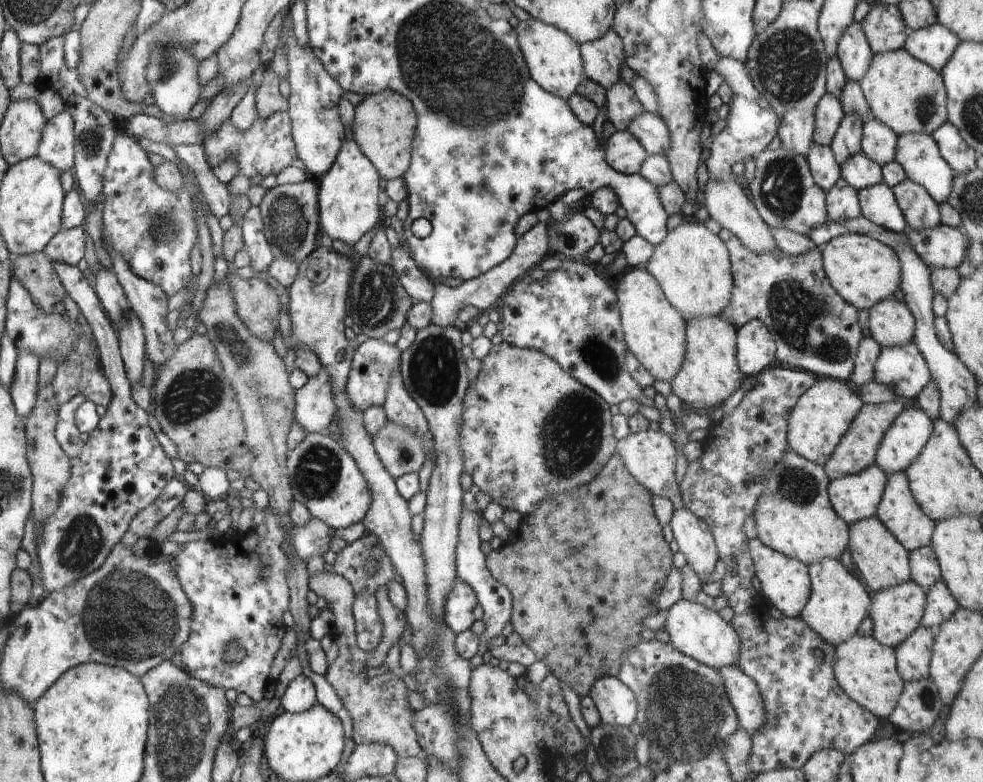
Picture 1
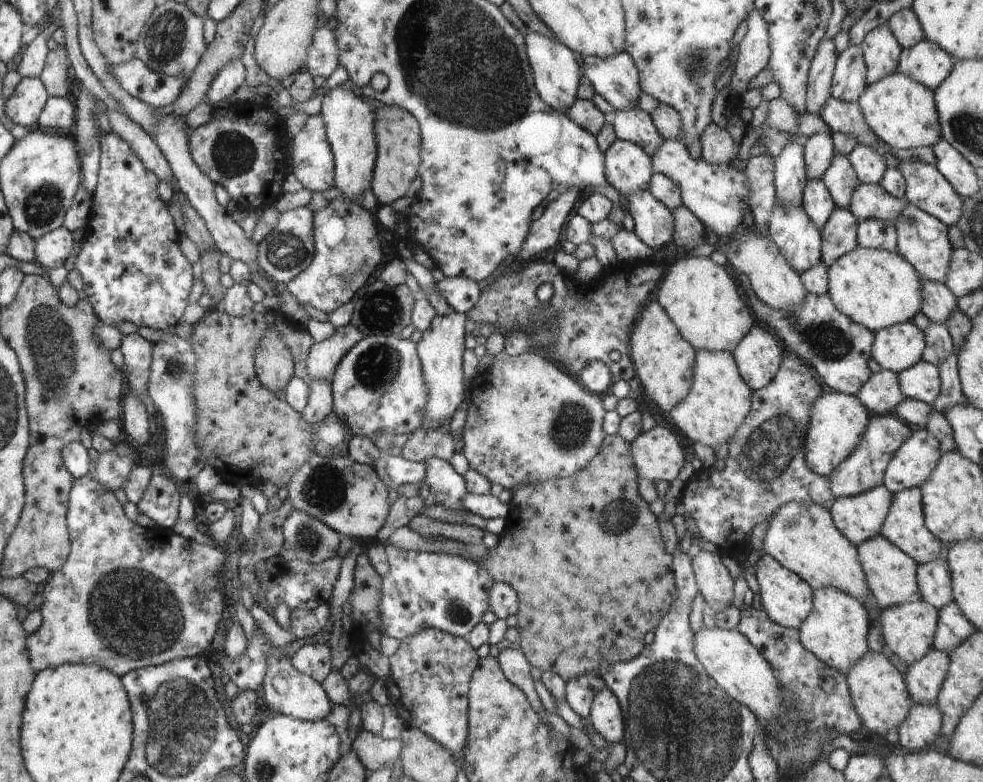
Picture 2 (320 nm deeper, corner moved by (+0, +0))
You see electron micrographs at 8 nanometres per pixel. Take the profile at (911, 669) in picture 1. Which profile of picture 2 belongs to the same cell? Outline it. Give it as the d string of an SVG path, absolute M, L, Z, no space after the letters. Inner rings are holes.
M932 647L925 657L908 666L904 678L914 704L937 704L938 693L945 681L949 664L949 655Z

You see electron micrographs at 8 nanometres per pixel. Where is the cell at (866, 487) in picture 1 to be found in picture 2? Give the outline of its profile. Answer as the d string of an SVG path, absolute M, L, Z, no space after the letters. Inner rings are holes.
M884 484L853 497L835 498L830 512L836 528L856 546L881 534L893 494Z

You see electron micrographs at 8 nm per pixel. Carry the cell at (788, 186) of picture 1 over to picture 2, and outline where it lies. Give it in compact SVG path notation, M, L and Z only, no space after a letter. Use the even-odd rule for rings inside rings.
M782 204L774 205L774 210L772 210L769 216L766 233L780 249L788 266L791 266L799 275L816 266L821 261L821 232L810 220L802 206L791 208L782 206Z

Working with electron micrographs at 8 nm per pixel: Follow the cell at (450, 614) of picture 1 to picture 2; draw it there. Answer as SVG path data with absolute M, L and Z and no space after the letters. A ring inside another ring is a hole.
M386 543L385 549L389 567L386 574L381 575L380 601L377 604L382 635L404 640L418 633L426 624L430 629L466 638L488 608L491 574L485 568L478 568L472 560L444 551L405 551L390 543Z

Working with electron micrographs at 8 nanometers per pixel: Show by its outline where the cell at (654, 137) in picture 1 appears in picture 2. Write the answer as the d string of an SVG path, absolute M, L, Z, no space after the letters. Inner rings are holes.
M666 139L651 156L654 173L665 174L680 189L683 204L691 210L705 226L709 237L717 243L732 237L742 222L742 211L749 208L749 190L745 172L732 168L730 164L715 165L692 158L686 145L680 141Z

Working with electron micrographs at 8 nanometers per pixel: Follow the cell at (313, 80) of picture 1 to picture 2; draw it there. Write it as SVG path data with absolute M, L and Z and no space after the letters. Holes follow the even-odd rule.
M321 114L310 116L304 128L292 138L291 162L294 176L310 192L324 192L335 186L333 149Z

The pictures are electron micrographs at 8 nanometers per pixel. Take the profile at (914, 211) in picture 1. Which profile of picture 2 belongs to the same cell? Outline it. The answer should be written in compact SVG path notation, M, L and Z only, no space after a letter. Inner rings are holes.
M905 199L905 206L895 222L895 229L897 230L896 252L918 271L921 280L944 283L949 274L954 249L949 241L948 227Z

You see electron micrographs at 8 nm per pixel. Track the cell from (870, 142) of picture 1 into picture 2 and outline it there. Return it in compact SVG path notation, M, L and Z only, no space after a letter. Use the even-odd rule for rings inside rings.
M857 144L847 157L861 183L875 185L881 182L887 164L874 149Z

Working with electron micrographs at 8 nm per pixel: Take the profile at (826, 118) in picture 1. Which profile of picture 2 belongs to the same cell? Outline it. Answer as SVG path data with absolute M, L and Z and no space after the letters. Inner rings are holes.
M827 126L826 133L818 133L807 138L803 159L808 181L819 181L828 170L835 155L831 136L832 133Z

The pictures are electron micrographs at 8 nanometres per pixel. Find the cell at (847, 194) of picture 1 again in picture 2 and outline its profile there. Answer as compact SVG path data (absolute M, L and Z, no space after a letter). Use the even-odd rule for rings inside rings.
M834 209L821 230L821 261L829 269L842 255L858 246L857 220L846 209Z

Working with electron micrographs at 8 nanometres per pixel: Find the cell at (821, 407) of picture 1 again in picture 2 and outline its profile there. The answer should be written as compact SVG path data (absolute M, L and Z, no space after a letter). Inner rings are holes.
M825 388L824 394L820 395L813 404L810 424L805 434L805 459L812 472L828 478L856 449L864 436L869 423L871 412L862 404L856 395L847 395Z

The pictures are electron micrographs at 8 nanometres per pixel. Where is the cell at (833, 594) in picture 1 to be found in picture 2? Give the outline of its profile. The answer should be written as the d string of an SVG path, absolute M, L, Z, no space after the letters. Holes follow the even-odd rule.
M834 587L813 589L813 607L799 628L802 646L818 660L842 674L853 668L856 661L868 651L866 636L871 627L869 612L854 597Z

